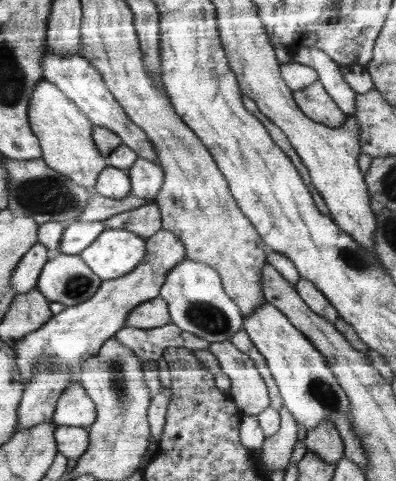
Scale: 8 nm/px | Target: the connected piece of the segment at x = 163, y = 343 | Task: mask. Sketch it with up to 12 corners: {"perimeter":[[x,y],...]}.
{"perimeter":[[174,323],[146,330],[126,325],[114,337],[144,368],[165,349],[208,350],[211,344]]}

